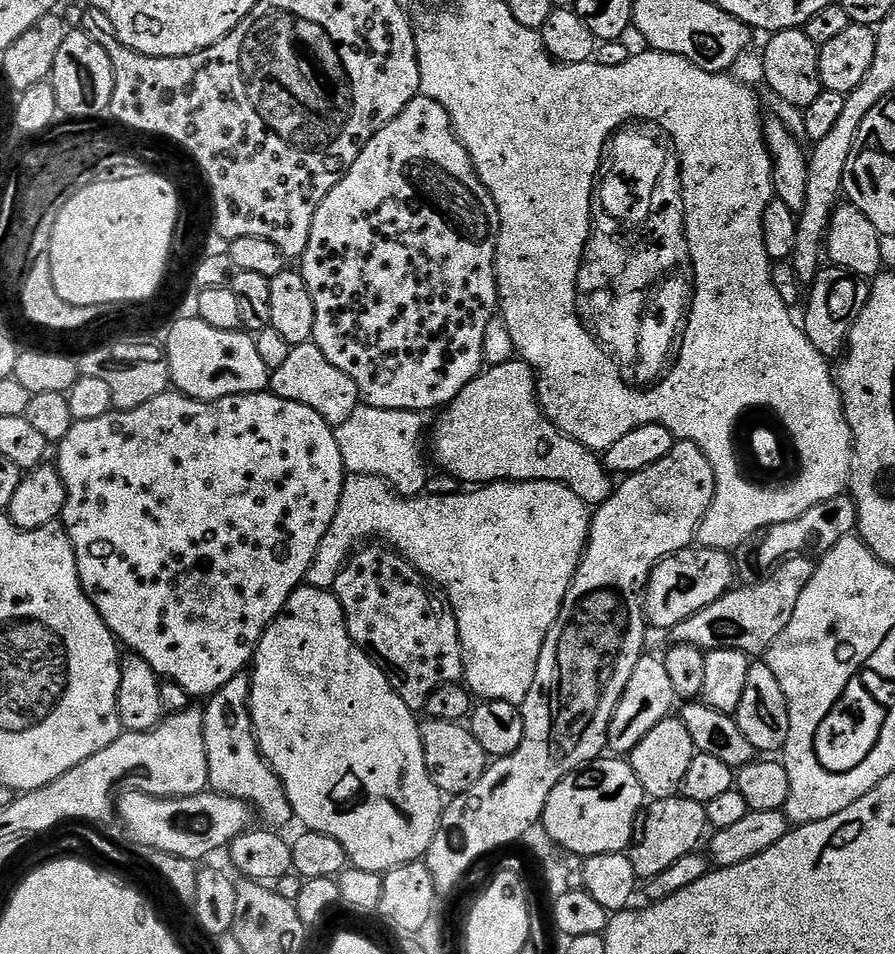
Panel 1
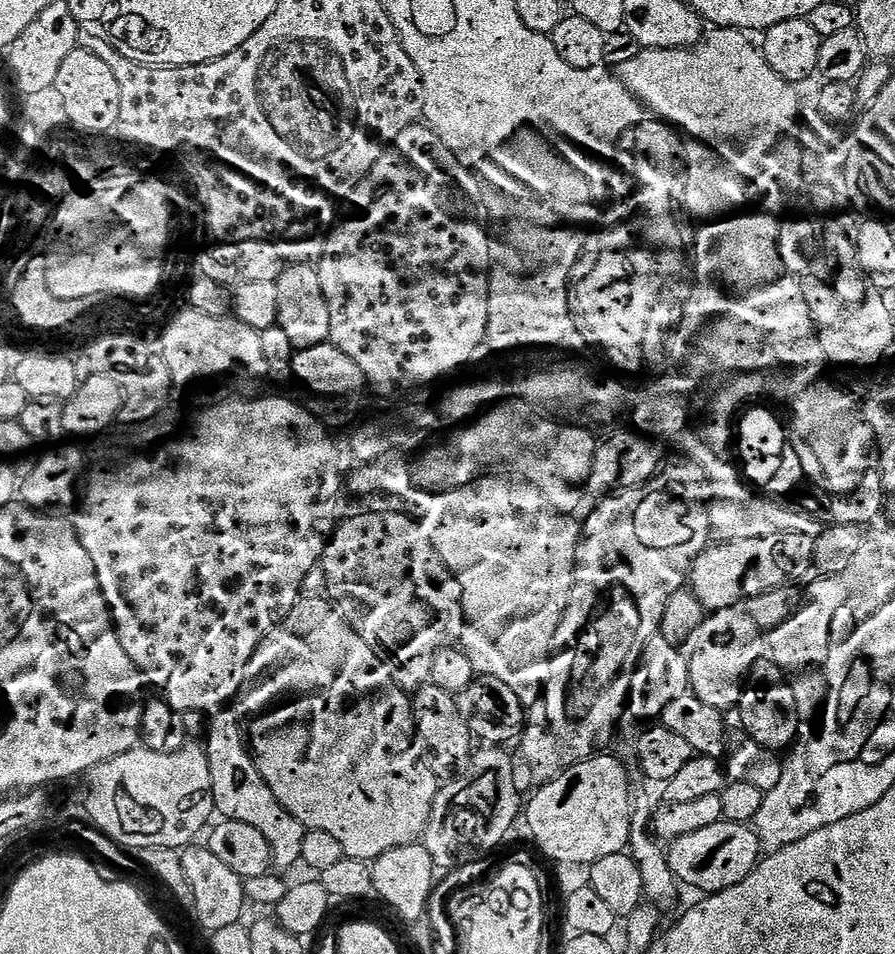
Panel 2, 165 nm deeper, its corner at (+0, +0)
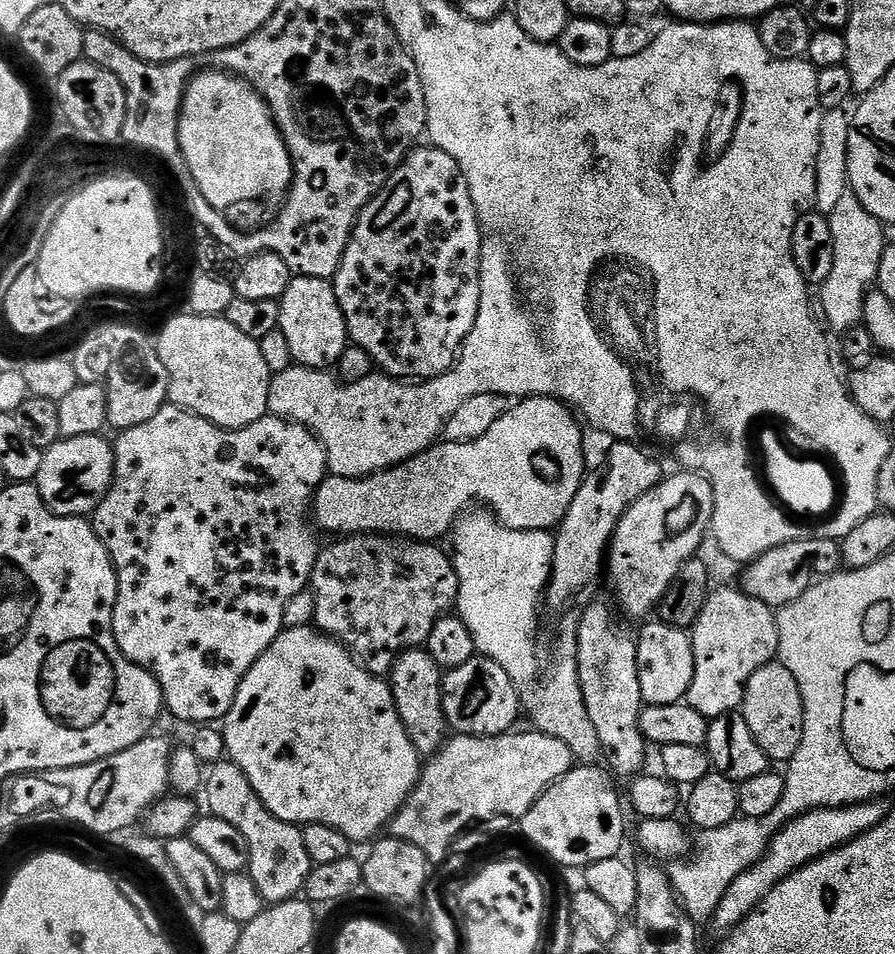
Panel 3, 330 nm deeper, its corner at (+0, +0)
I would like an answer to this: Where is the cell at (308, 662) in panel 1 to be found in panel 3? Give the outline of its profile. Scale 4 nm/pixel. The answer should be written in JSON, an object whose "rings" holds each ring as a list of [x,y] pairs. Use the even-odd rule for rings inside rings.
{"rings":[[[312,626],[285,628],[278,638],[274,638],[274,642],[268,647],[266,654],[262,654],[262,658],[258,658],[258,662],[254,662],[254,666],[250,666],[246,678],[242,678],[242,686],[238,686],[234,706],[230,706],[230,710],[224,716],[222,731],[226,742],[227,759],[239,766],[242,774],[246,774],[250,786],[254,786],[254,794],[258,794],[258,798],[262,798],[262,802],[266,806],[266,810],[270,810],[270,814],[274,814],[282,822],[290,822],[297,826],[306,824],[334,826],[334,830],[342,830],[342,834],[346,834],[346,838],[353,842],[375,841],[383,833],[380,831],[383,828],[385,831],[391,825],[397,810],[408,801],[408,795],[415,790],[416,783],[420,780],[422,757],[414,750],[414,746],[402,726],[402,718],[398,718],[391,683],[387,679],[367,672],[339,640],[325,636],[323,632]]]}

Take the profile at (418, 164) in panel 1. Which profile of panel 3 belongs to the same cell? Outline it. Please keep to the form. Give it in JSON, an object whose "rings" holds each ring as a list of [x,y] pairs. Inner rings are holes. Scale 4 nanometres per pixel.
{"rings":[[[417,146],[408,153],[404,161],[390,173],[384,189],[374,197],[360,212],[352,231],[350,242],[346,246],[346,254],[338,266],[334,277],[334,287],[338,306],[342,306],[342,314],[346,318],[349,341],[355,347],[366,350],[370,354],[373,365],[383,375],[391,376],[405,382],[423,382],[432,380],[449,372],[460,355],[460,348],[466,342],[474,322],[478,318],[478,302],[480,301],[480,249],[482,233],[476,217],[476,207],[470,198],[470,190],[458,162],[450,158],[440,148]]]}

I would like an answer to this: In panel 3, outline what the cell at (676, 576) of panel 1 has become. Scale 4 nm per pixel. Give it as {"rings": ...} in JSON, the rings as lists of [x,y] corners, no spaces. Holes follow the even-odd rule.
{"rings":[[[826,538],[795,540],[762,554],[747,565],[743,569],[742,590],[748,596],[758,598],[758,602],[768,605],[769,608],[779,610],[802,598],[802,594],[806,594],[806,590],[810,590],[813,584],[836,575],[841,568],[842,557],[837,541]]]}

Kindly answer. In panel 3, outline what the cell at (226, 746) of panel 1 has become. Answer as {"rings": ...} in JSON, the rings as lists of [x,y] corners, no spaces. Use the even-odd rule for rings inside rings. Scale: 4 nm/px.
{"rings":[[[227,758],[207,769],[202,785],[203,796],[211,815],[222,818],[222,822],[230,822],[230,826],[236,827],[242,838],[246,838],[246,846],[250,846],[246,871],[254,878],[254,886],[258,886],[258,894],[262,894],[264,901],[273,905],[297,899],[314,867],[310,854],[306,854],[306,845],[302,843],[300,828],[270,814],[262,798],[254,794],[254,786],[250,786],[246,774],[242,774],[239,766]]]}

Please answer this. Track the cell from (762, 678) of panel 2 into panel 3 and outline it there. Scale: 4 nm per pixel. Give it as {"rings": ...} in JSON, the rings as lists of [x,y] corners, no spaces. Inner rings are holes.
{"rings":[[[773,662],[754,670],[744,691],[742,711],[746,718],[746,726],[750,726],[750,734],[754,734],[754,742],[762,746],[769,761],[787,762],[798,750],[798,746],[802,746],[802,694],[798,690],[794,674],[790,674],[790,670],[786,670],[784,664]]]}

